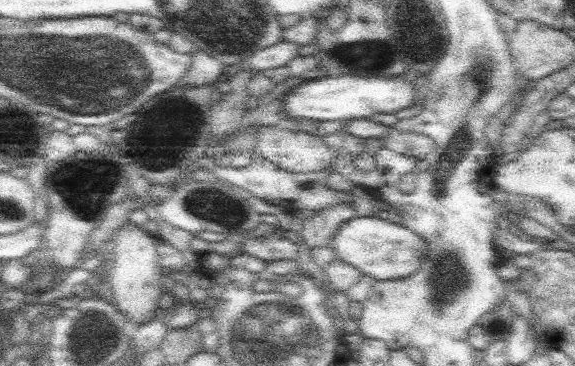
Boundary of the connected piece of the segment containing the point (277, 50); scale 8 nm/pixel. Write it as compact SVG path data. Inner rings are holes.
M281 39L275 45L259 50L252 56L241 60L241 63L235 66L235 70L251 69L251 71L263 72L267 69L288 65L295 56L299 55L298 48L299 45Z

